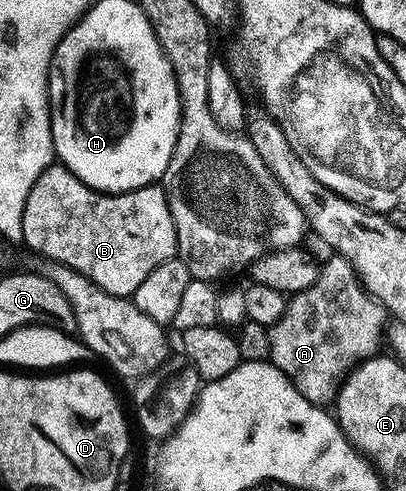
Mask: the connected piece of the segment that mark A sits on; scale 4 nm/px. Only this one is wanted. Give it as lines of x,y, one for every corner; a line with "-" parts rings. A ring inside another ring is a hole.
330,255
330,258
326,262
321,262
318,270
318,277
311,285
300,290
298,293
293,294
285,302
285,309
280,315
277,322
269,326
268,329
268,360
271,365
275,365
282,374
292,382
293,385
300,391
300,395
304,395
304,399
308,399
313,405
320,405
323,407
329,406
337,398
338,390
342,387
342,382
349,377
350,373
353,372
358,365
361,365
363,361
367,361
370,357
379,356
381,347
384,345
384,334
388,329
388,314
383,309
380,302
375,301
365,289
362,288
362,282
358,280
358,274
354,272
354,268
344,260
343,257
337,255

